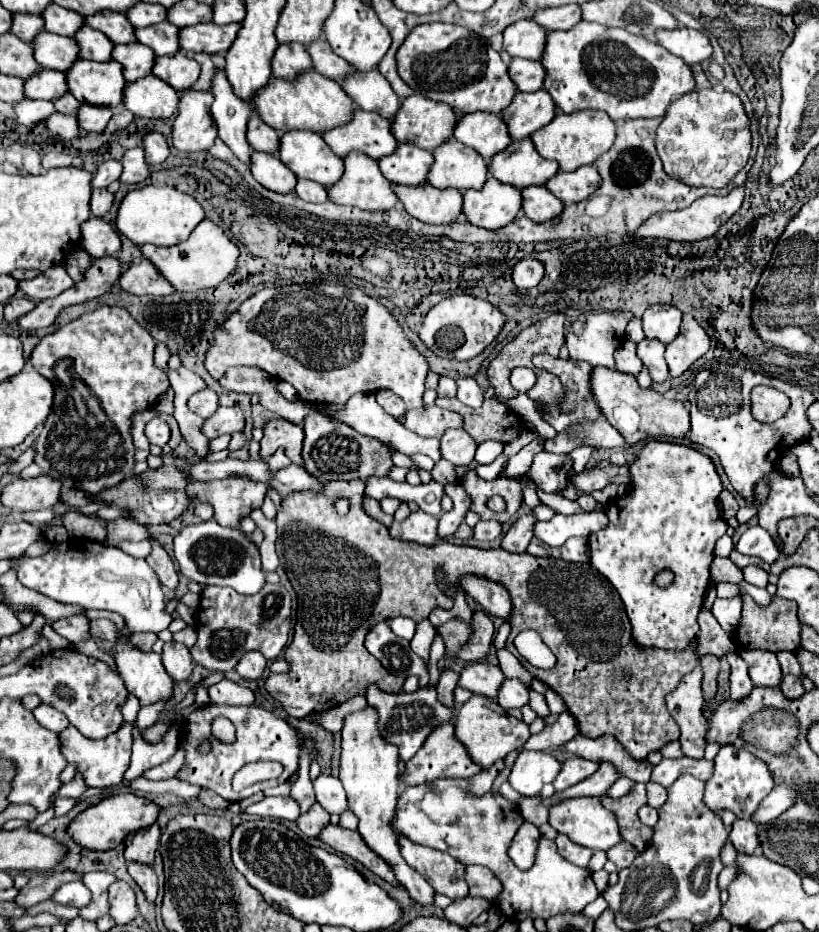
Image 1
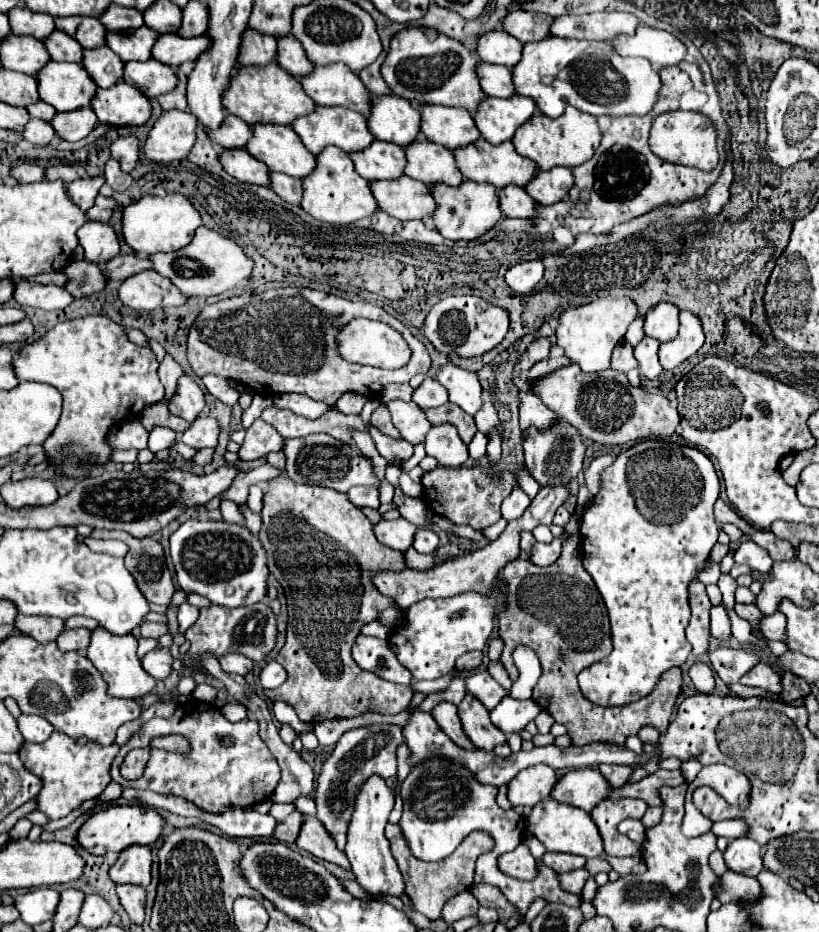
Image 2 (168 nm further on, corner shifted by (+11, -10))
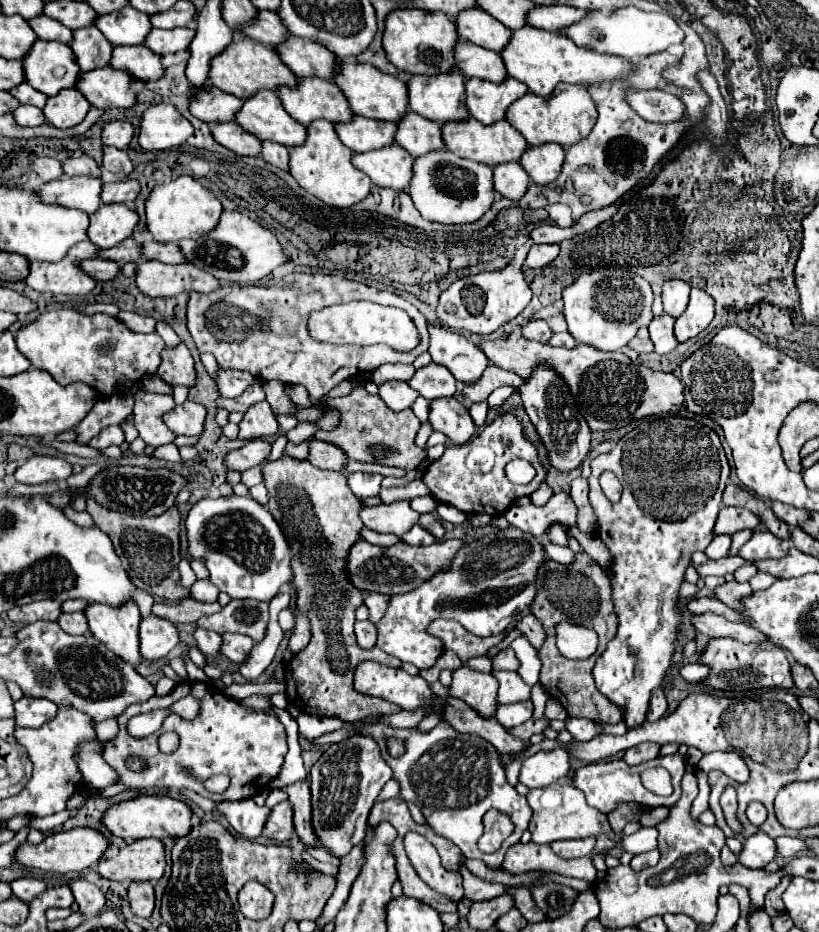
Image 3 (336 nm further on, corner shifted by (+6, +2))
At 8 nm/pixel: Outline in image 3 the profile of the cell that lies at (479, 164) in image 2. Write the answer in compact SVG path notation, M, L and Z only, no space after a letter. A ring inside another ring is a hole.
M468 117L464 121L446 121L442 125L442 141L444 141L446 149L456 153L458 157L480 161L490 167L498 165L498 163L506 163L506 161L518 161L518 157L522 157L522 153L528 147L524 137L506 119L496 121L492 125L484 125L472 117Z

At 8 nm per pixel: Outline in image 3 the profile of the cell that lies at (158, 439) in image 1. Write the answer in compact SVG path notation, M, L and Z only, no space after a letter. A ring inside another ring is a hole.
M112 425L102 429L102 433L98 433L98 437L92 437L86 445L94 447L94 449L104 449L110 445L120 445L124 441L124 431L120 425Z

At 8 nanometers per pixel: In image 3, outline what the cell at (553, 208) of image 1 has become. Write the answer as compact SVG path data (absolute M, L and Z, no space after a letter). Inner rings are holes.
M516 161L494 165L494 189L508 199L518 199L522 193L526 193L530 183L530 177L526 177L526 171Z

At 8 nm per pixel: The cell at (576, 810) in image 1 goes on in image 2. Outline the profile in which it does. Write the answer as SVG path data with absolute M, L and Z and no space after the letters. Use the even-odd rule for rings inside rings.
M541 801L533 807L531 815L527 817L527 831L533 833L545 847L547 851L559 851L559 853L571 853L575 855L577 851L585 851L587 855L581 857L601 857L603 851L603 839L597 831L597 825L593 823L593 819L589 817L589 813L585 813L583 809L577 809L573 805L565 805L565 803L557 803L557 801Z

